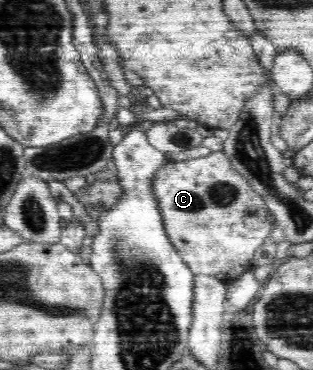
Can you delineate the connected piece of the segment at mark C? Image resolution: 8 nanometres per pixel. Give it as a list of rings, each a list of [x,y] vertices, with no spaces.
[[[221,150],[189,161],[168,161],[152,180],[152,193],[158,201],[169,241],[195,275],[211,275],[224,283],[232,282],[252,268],[250,261],[255,251],[271,237],[274,217],[266,208],[266,203],[235,171]]]

